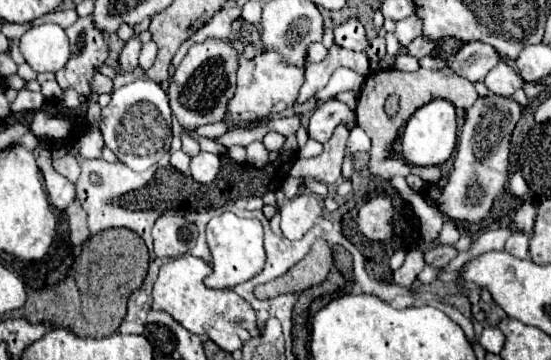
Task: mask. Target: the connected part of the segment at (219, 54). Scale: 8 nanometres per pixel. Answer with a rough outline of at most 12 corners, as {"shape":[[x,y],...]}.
{"shape":[[230,39],[194,43],[170,77],[186,131],[218,123],[236,93]]}

